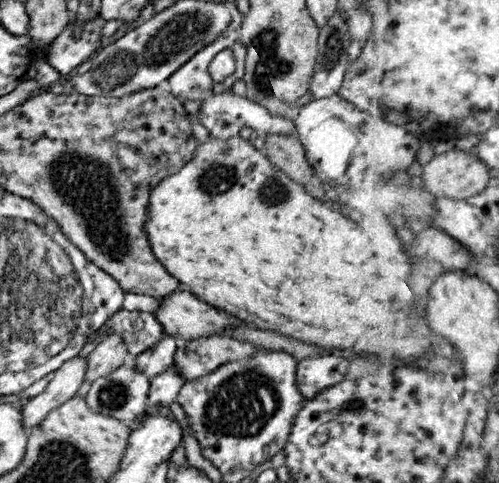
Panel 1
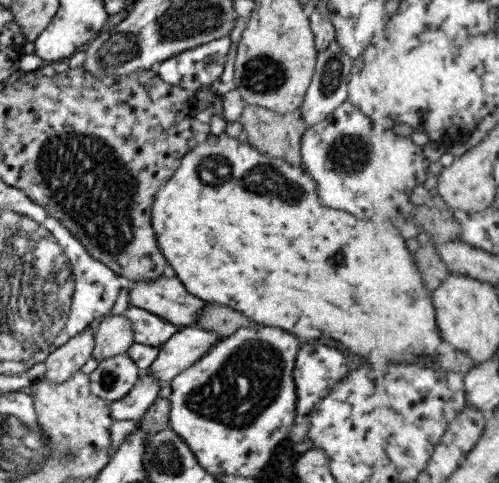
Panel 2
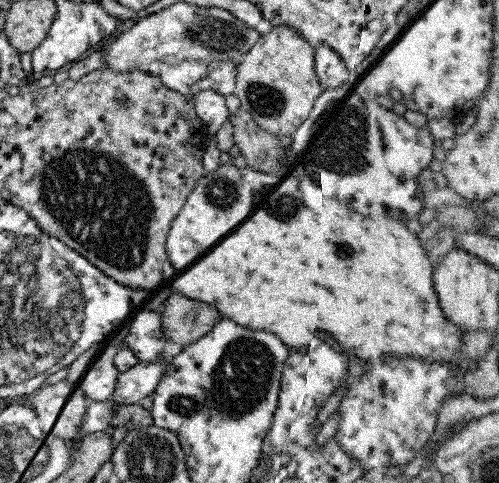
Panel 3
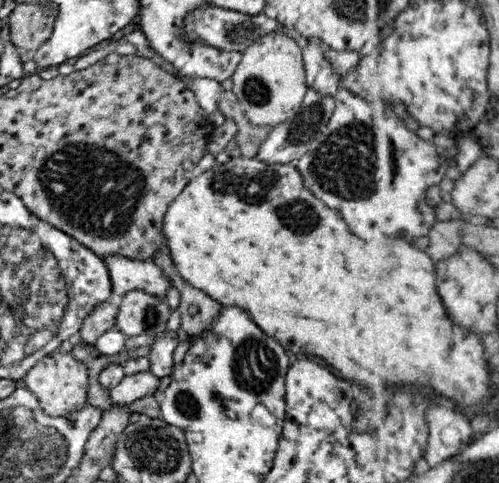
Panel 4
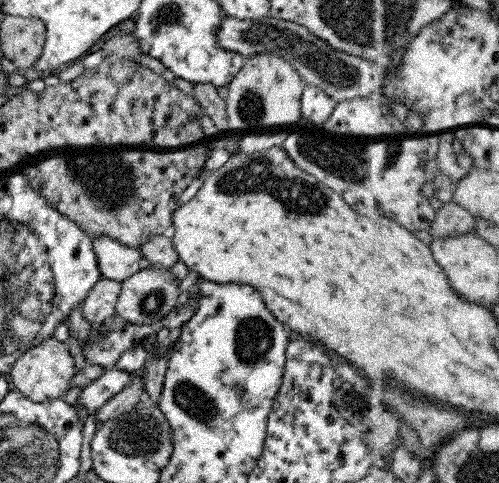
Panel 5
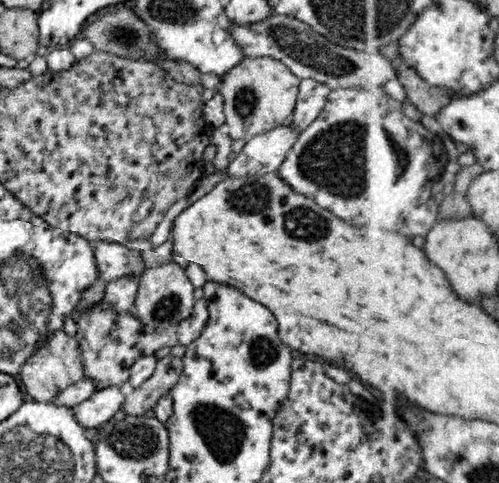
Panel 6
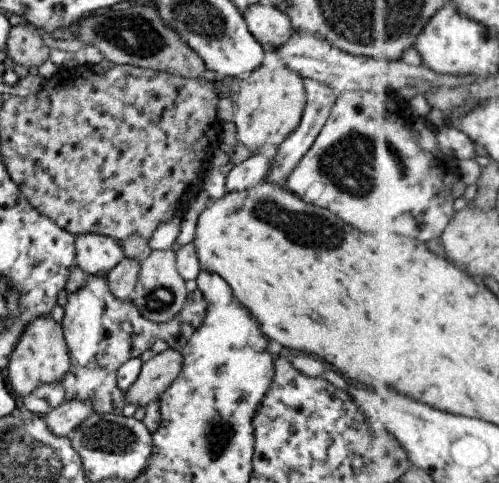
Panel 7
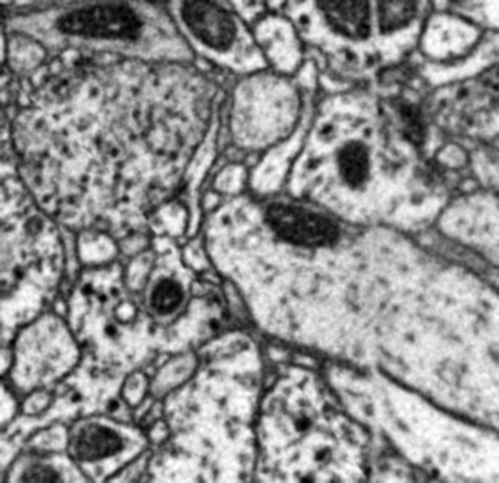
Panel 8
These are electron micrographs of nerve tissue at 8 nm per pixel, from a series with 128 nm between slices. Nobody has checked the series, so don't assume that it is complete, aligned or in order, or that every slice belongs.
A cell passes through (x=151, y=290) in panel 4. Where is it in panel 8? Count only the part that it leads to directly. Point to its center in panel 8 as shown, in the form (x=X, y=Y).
(x=93, y=248)

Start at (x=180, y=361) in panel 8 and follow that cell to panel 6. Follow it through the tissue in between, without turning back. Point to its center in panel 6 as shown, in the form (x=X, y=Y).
(x=166, y=374)

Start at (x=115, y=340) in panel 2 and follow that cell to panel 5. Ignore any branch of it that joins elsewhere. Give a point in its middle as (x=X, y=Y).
(x=148, y=296)

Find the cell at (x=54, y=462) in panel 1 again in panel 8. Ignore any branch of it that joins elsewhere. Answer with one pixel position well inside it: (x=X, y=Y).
(x=44, y=351)

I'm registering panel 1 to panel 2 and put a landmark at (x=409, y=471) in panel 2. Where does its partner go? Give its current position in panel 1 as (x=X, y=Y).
(x=418, y=479)

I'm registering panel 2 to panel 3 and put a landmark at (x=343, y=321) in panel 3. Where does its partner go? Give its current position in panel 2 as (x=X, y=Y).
(x=348, y=336)

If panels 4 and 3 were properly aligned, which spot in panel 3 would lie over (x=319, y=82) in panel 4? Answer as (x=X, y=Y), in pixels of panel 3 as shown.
(x=328, y=97)

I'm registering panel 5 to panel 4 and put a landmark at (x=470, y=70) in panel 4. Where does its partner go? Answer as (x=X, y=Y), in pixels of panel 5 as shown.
(x=479, y=85)

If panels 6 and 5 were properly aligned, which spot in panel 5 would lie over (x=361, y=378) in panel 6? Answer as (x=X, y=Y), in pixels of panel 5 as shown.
(x=350, y=364)

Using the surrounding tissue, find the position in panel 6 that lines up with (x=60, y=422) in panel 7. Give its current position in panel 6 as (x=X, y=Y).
(x=69, y=424)

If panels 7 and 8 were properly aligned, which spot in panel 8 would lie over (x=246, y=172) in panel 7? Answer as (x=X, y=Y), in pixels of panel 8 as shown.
(x=241, y=166)

